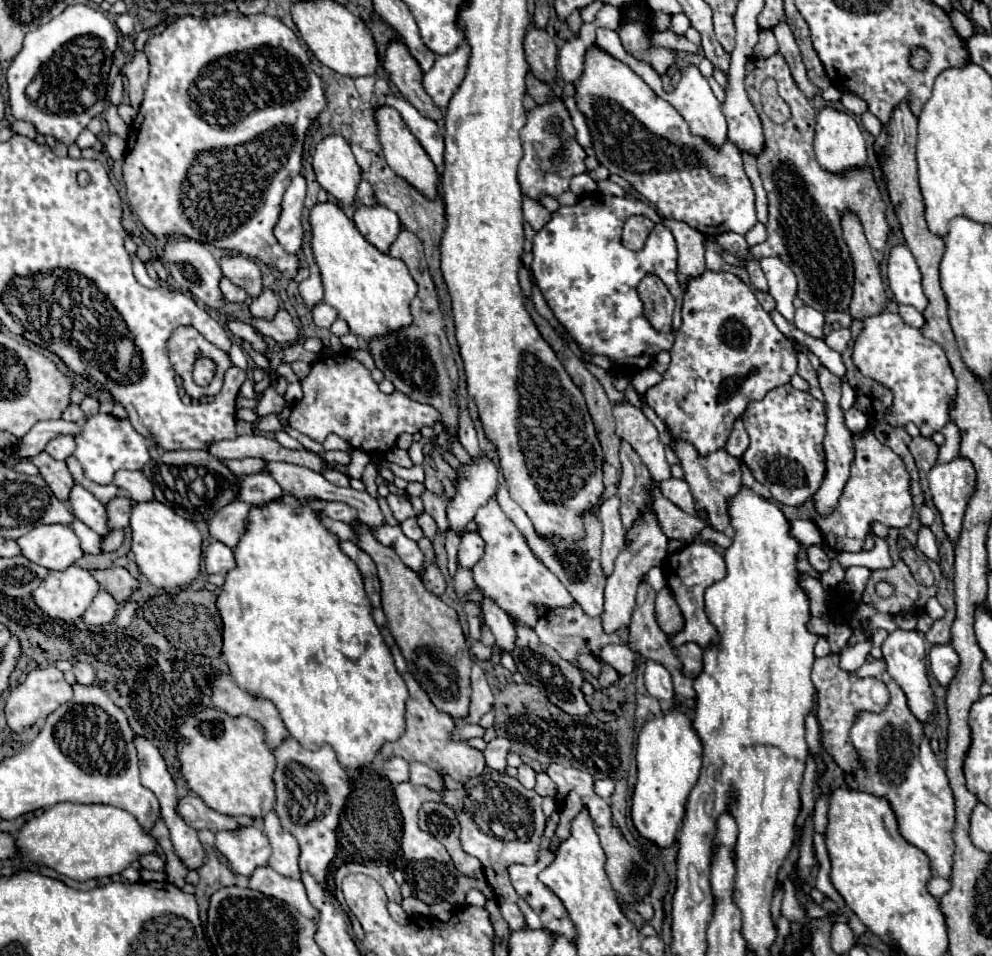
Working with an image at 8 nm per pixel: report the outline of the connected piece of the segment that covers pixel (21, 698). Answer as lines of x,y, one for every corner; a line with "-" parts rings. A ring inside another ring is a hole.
46,667
46,669
38,669
32,671
32,679
26,679
22,683
22,693
10,693
8,701
6,701
6,723
10,727
12,733
22,733
24,729
32,727
36,721
46,719
52,711
56,711
62,703
72,699
72,687
66,683
64,675
56,669
56,667

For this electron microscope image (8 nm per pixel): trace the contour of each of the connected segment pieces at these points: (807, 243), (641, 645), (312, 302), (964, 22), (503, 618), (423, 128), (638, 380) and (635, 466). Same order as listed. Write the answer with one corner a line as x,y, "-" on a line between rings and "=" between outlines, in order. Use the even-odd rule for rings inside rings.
774,53
766,59
750,59
746,63
744,87
750,97
750,103
758,111
766,139
766,151
758,157
758,169
768,195
768,237
764,243
750,247
750,253
756,259
780,257
794,271
798,279
796,295
808,307
820,313
848,311
848,305
852,301
854,271
848,247
842,237
840,219
846,211
858,215
874,255
884,255
884,245
888,237
888,223
884,219
886,207
872,179
872,173
860,169
848,171
848,175
832,175
820,169
812,149
816,125
814,107
796,87
790,75
790,67
780,53
-
768,77
776,79
778,93
790,105
792,111
792,117
782,125
770,121
760,105
760,85
=
646,579
640,583
638,587
638,599
636,599
636,611
632,615
632,623
630,623
630,637
628,637
628,647
638,653
642,659
646,661
656,661
660,665
664,665
672,679
674,679
674,691
676,695
680,697
688,697
692,699
694,697
694,691
692,691
692,679
690,677
684,677
682,671
680,671
680,661
676,659
676,653
674,649
668,645
668,639
666,639
666,633
660,629
660,625
656,623
656,611
654,611
654,599
656,599
656,591
646,583
=
316,271
308,279
304,279
300,283
300,295
302,295
302,299
304,299
308,309
312,309
318,303
322,303
322,297
324,297
322,295
322,281
320,281
320,275
=
950,13
950,19
952,19
952,25
954,25
956,33
958,33
964,41
974,33
974,27
972,27
970,19
968,19
964,13
=
482,591
482,601
478,603
480,613
484,617
484,623
490,627
490,631
496,637
496,643
504,649
504,651
512,651
512,643
514,643
514,625
510,621
510,617
492,601
488,599
=
386,95
386,103
400,111
400,115
406,121
408,129
412,131
412,135
422,143
422,147
430,155
432,163
436,165
436,169
442,171
444,169
444,159
442,159
444,157
444,135
442,135
438,123
430,117
420,115
420,111
402,97
=
644,369
644,373
640,371
638,375
634,375
634,377
630,379
630,385
634,387
634,391
636,391
638,395
642,395
642,393
646,393
654,383
658,383
660,379
662,379
662,375
656,373
654,369
=
626,441
620,443
620,463
622,463
622,475
618,485
618,497
622,501
620,513
622,513
624,529
630,531
634,521
648,507
648,493
652,481
648,467
636,455
632,445

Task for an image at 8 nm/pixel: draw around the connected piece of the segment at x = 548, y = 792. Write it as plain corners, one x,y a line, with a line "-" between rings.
546,772
536,773
536,784
534,791
542,797
555,797
557,794
555,783
551,780

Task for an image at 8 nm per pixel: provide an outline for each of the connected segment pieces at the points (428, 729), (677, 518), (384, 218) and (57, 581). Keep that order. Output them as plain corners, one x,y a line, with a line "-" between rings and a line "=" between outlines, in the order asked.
404,673
402,677
410,691
410,697
406,701
406,731
402,733
402,737
398,741
382,745
382,749
380,749
382,757
388,759
392,755
398,755
406,761
420,761
420,763
436,769
438,773
454,777
460,783
466,783
468,779
480,775
486,767
482,751
476,751
462,741
458,741
458,743
450,741
450,731
454,729
454,719
434,707
434,703
426,695
426,691
416,683
416,679
410,673
=
658,487
654,489
652,511
654,511
654,515
656,515
656,521
658,521
660,529
662,529
662,533
664,533
668,539
688,541
688,539
692,537
692,541
694,541
694,535
706,527
706,521
704,521
704,519
696,519
696,517
684,513
682,509
678,509
674,503
670,503
670,501
660,493
=
358,205
354,211
354,223
358,231
382,253
394,243
400,233
400,219
386,205
=
70,565
66,571
50,571
48,577
44,577
44,581
40,583
40,587
32,591
32,599
46,617
58,619
58,621
74,621
82,617
82,613
90,607
98,589
100,585
96,583
96,579
92,579
90,571

